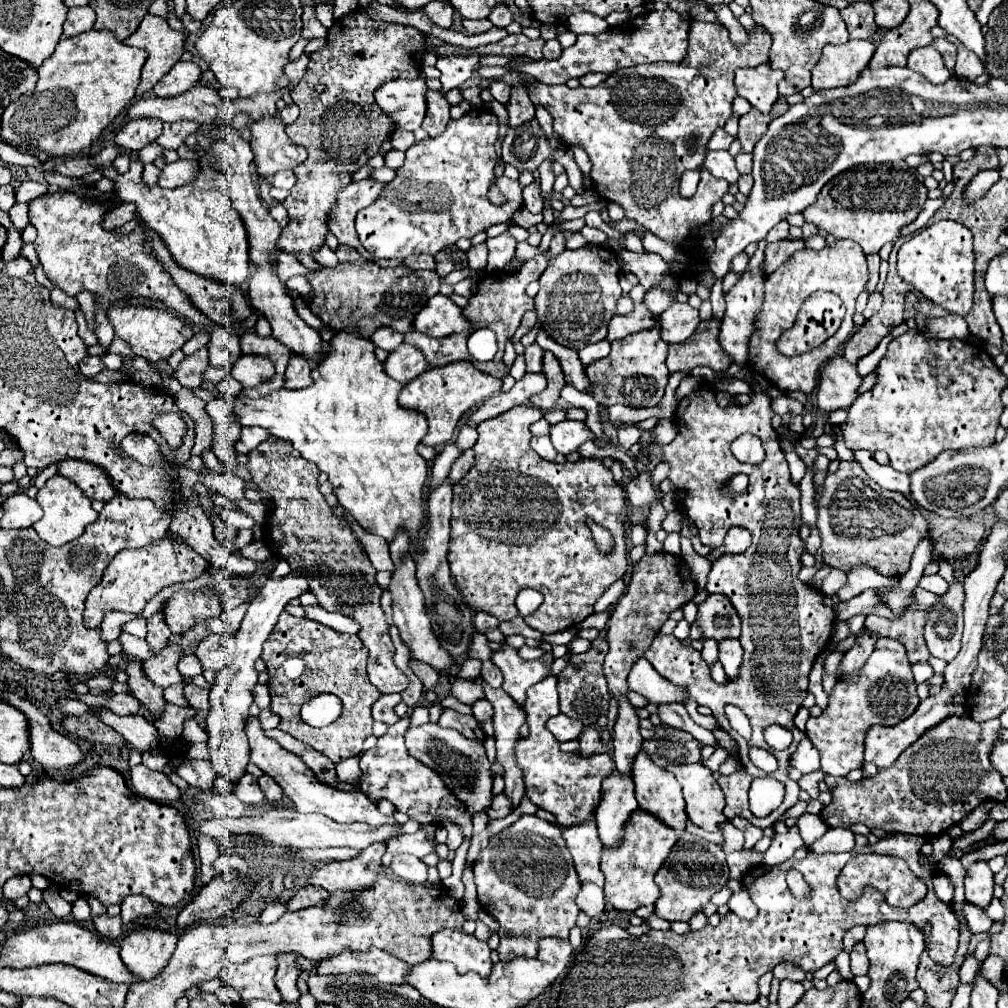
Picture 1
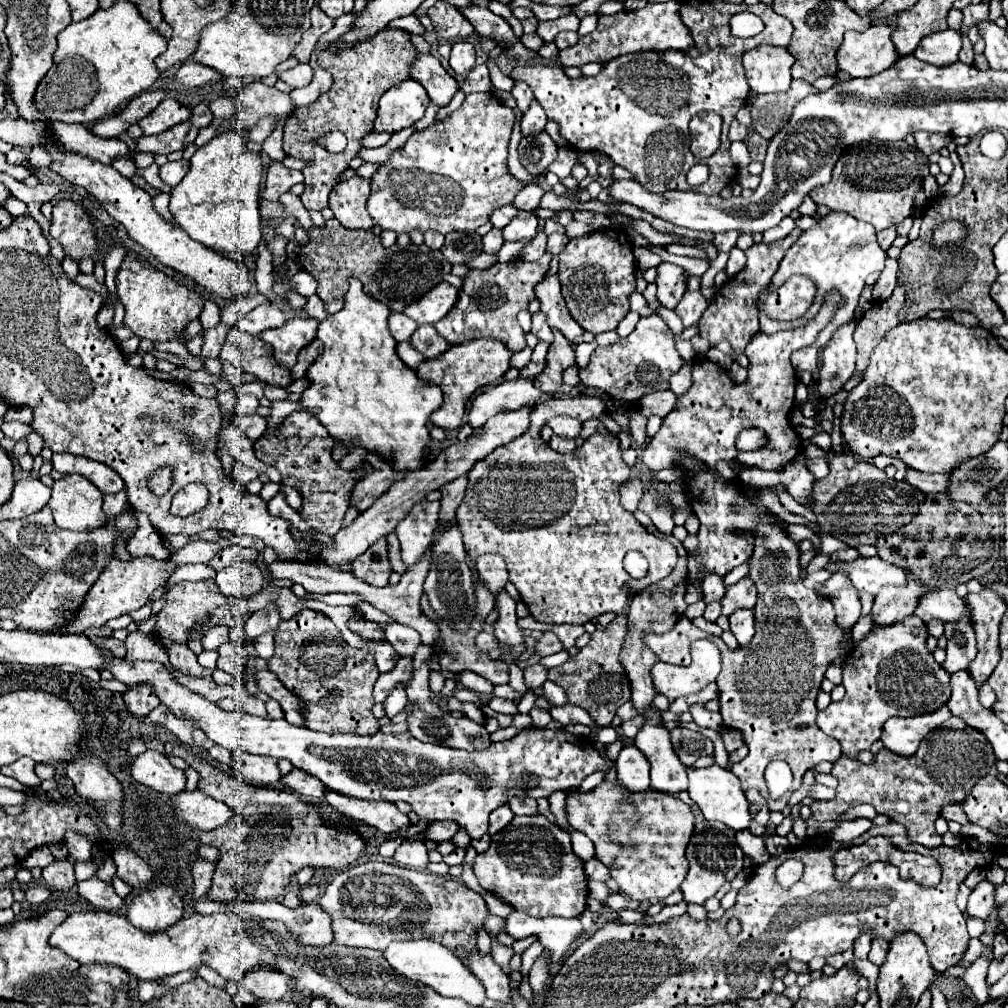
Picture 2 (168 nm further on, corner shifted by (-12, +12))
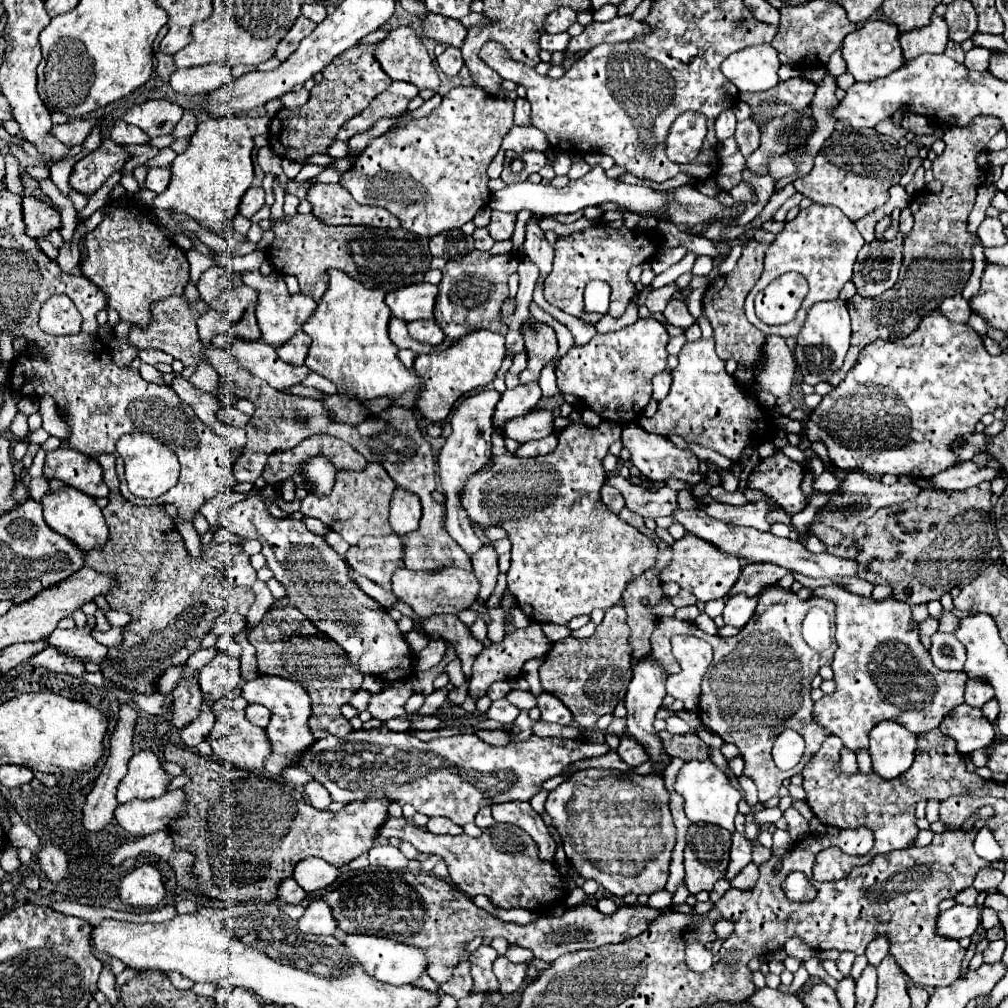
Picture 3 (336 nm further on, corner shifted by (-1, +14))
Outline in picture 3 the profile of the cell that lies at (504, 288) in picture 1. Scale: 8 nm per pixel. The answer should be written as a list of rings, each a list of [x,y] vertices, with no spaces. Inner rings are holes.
[[[471,251],[459,261],[447,261],[435,301],[435,323],[441,327],[441,331],[451,339],[461,339],[479,329],[507,335],[509,327],[501,321],[501,307],[509,295],[507,279],[517,271],[517,261],[519,257],[515,253],[493,257],[483,251]]]

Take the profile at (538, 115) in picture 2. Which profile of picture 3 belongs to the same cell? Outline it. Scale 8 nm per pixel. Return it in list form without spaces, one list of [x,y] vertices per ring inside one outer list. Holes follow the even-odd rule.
[[[513,125],[511,131],[503,137],[501,149],[511,149],[511,151],[547,151],[549,149],[549,141],[545,137],[545,133],[537,131],[533,125]]]

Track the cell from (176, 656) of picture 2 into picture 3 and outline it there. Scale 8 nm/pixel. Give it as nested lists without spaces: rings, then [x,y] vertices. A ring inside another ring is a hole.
[[[183,677],[171,695],[173,695],[173,705],[175,705],[173,727],[181,729],[199,715],[203,693],[201,693],[197,677]]]

